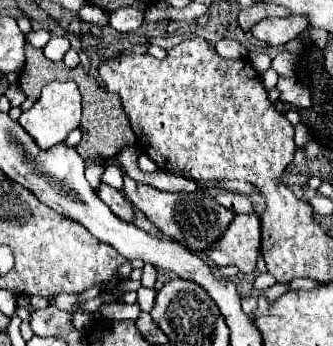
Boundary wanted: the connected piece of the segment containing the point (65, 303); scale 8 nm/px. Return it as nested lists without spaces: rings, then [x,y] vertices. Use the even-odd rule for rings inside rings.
[[[58,294],[58,296],[56,296],[52,302],[54,302],[54,304],[56,304],[60,310],[72,312],[80,300],[78,300],[78,296],[74,296],[74,294]]]

